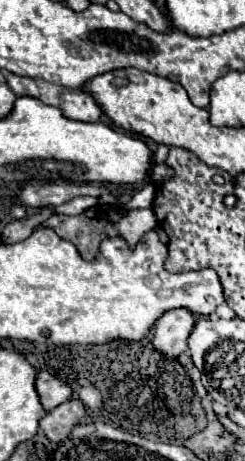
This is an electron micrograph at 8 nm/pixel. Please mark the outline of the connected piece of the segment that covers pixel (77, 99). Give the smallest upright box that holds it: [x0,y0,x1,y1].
[60,90,102,122]

